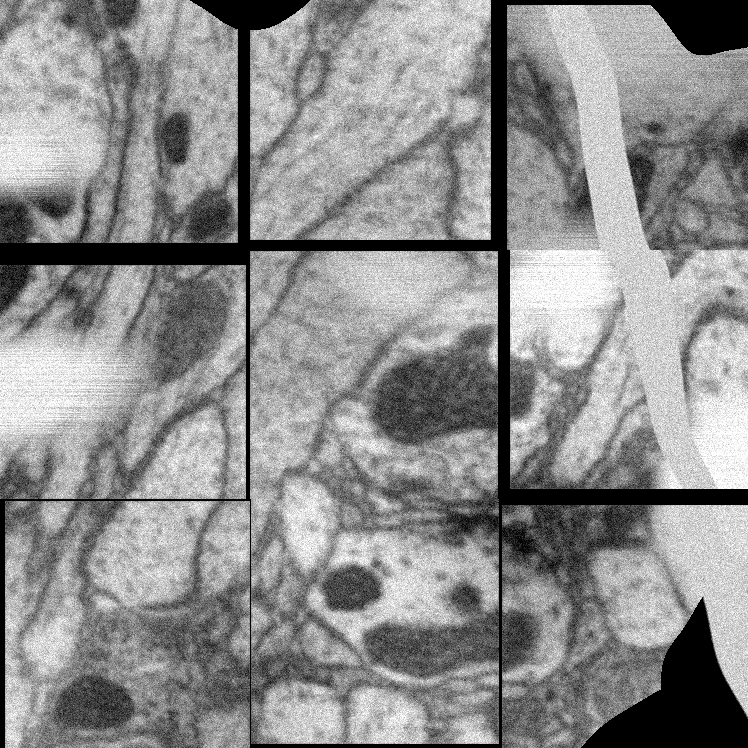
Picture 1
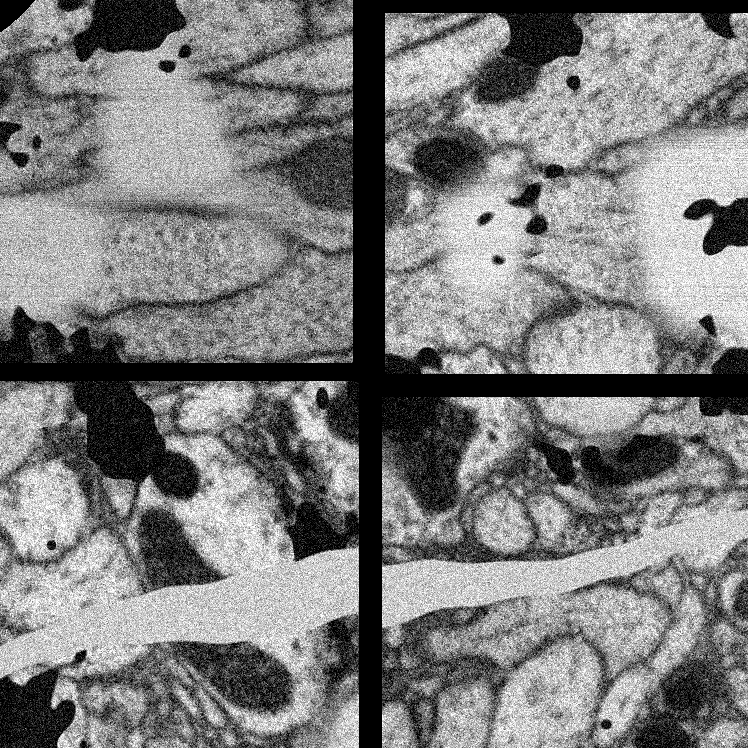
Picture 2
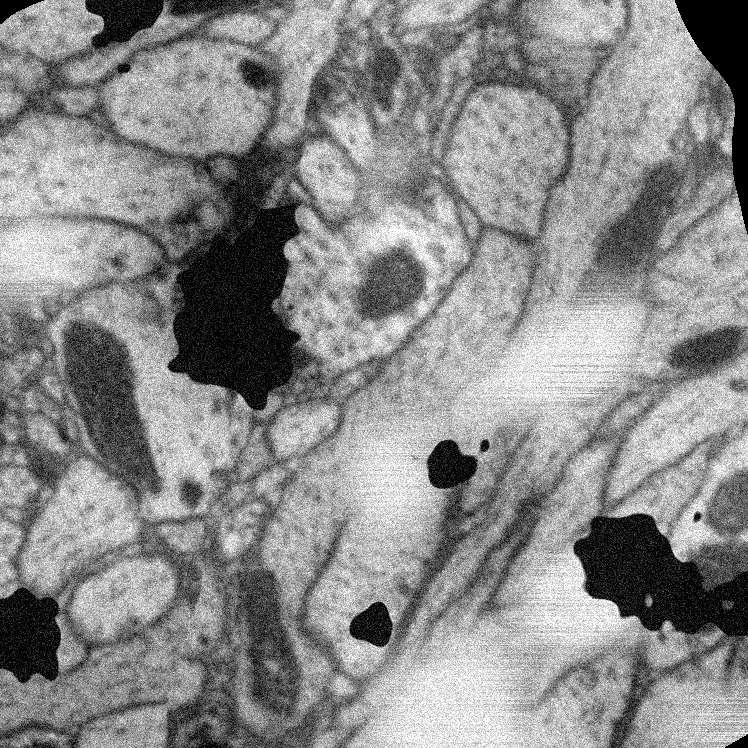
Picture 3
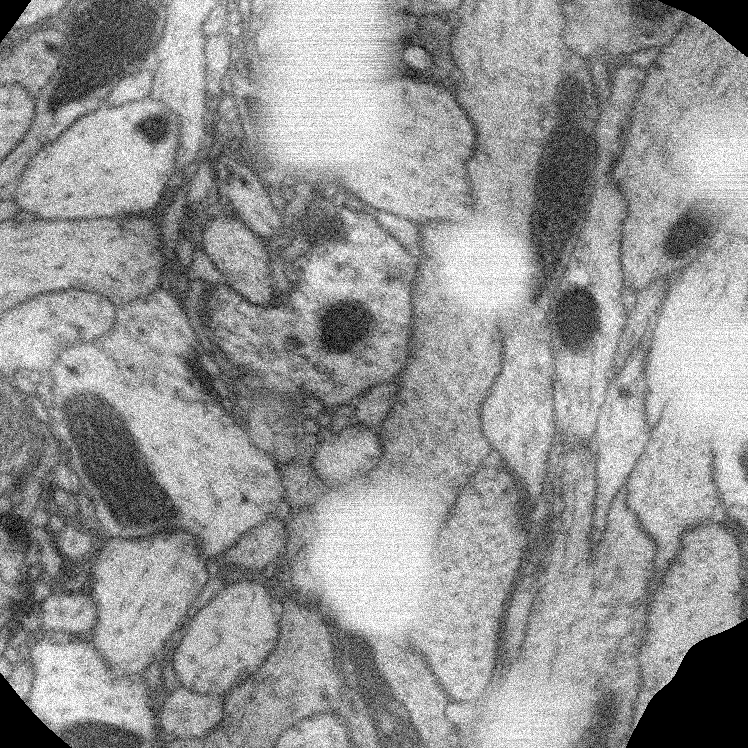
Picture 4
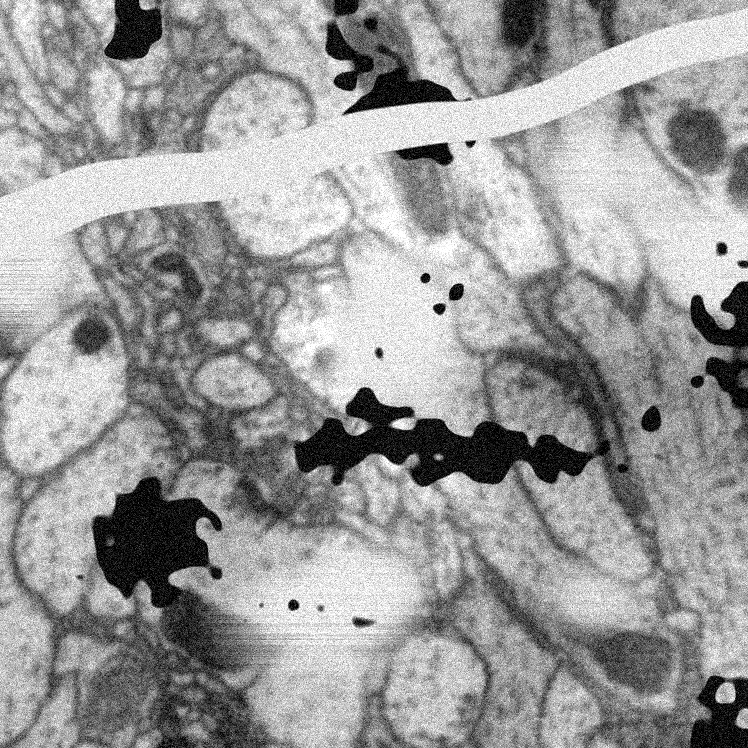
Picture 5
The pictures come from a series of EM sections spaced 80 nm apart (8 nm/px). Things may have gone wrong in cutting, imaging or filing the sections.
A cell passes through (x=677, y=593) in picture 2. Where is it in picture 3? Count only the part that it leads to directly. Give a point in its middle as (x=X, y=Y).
(x=368, y=0)

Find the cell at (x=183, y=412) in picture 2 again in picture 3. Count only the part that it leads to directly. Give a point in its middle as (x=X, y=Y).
(x=297, y=430)

